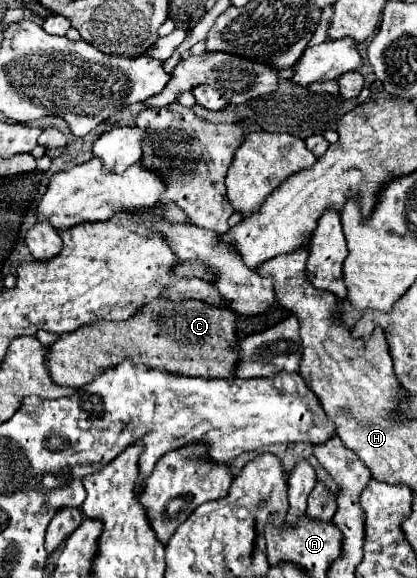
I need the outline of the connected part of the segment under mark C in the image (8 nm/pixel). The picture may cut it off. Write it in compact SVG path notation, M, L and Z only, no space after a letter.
M155 298L129 320L103 320L75 330L73 334L59 336L59 340L49 348L47 368L53 382L59 386L81 388L101 374L101 370L109 370L127 358L145 368L163 368L187 376L235 378L235 364L239 362L235 314L225 306L215 308L195 300L171 302Z

